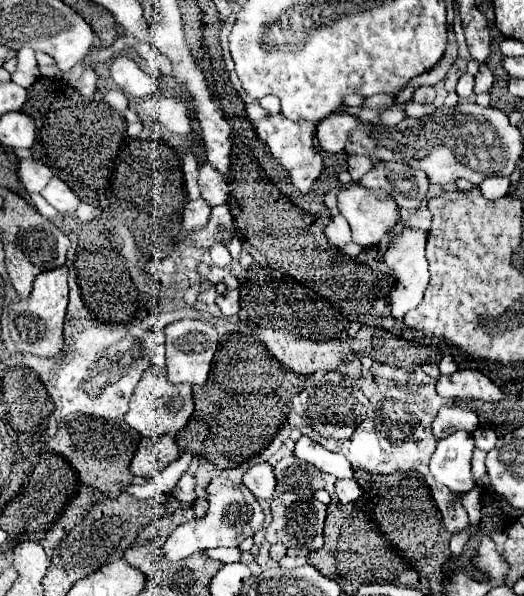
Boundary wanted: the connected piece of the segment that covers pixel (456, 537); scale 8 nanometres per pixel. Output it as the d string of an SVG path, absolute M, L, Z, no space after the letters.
M474 526L469 528L469 530L455 532L455 534L451 536L451 554L453 554L453 556L459 556L461 550L463 550L463 546L465 546L465 542L469 540L469 536L476 533L478 530L479 526Z

